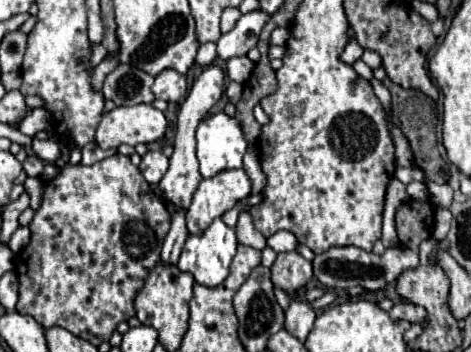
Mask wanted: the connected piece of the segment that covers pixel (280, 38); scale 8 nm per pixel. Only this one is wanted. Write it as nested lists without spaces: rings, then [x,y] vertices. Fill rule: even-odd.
[[[276,28],[270,36],[270,45],[285,45],[291,34],[290,28]]]

